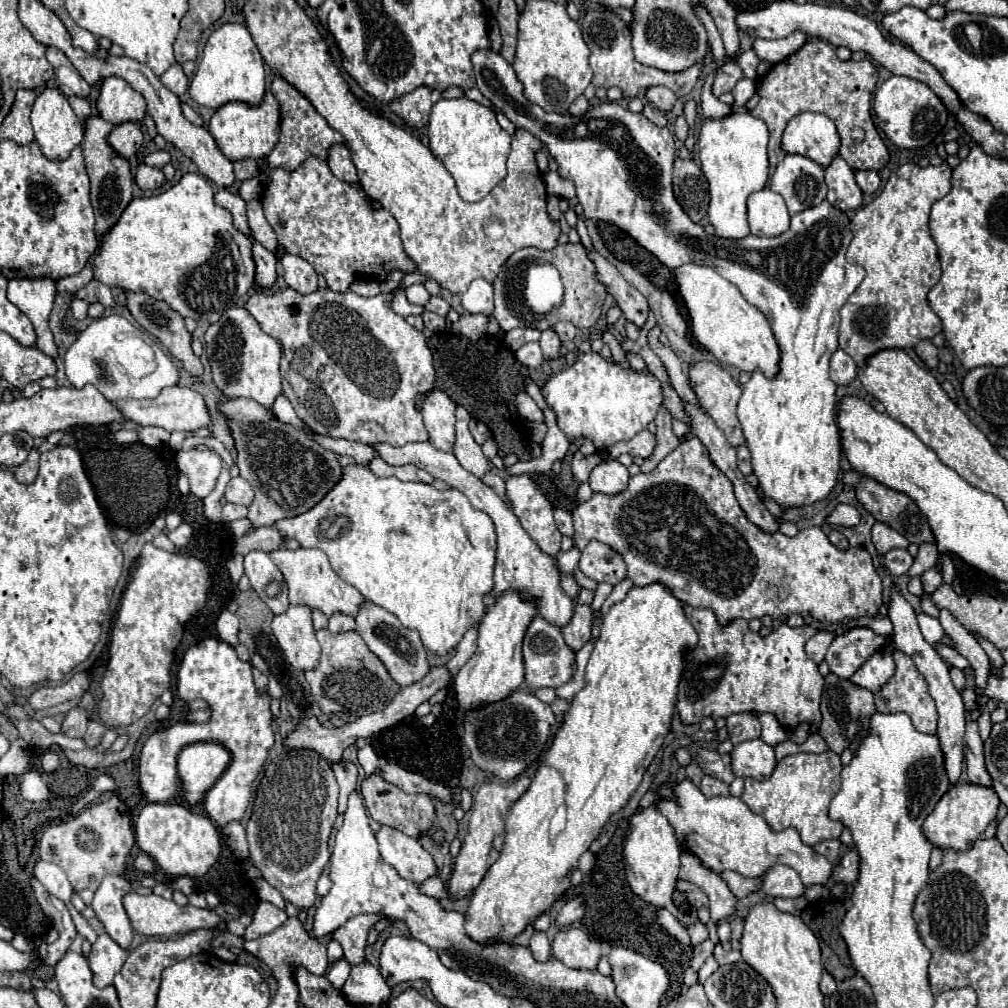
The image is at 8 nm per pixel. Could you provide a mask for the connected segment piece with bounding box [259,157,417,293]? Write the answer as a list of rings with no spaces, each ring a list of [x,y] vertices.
[[[307,157],[295,171],[267,167],[265,159],[259,165],[267,175],[261,205],[279,245],[285,253],[309,261],[325,277],[329,289],[345,293],[353,281],[363,277],[381,283],[393,271],[417,271],[417,263],[403,249],[395,217],[383,207],[375,209],[361,185],[339,181],[327,161]]]

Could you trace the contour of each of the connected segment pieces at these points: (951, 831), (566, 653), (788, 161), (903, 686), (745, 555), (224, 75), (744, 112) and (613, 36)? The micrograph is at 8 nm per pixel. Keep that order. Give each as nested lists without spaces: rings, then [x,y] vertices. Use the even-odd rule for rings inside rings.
[[[973,783],[953,785],[941,797],[941,801],[933,809],[933,813],[925,819],[923,833],[933,845],[937,845],[941,849],[965,851],[979,839],[979,835],[987,829],[987,825],[995,821],[999,805],[1001,805],[1001,801],[999,801],[997,793],[993,791],[993,787],[981,787],[981,785],[973,785]]]
[[[535,617],[523,639],[523,661],[525,661],[525,683],[529,691],[539,687],[561,687],[565,685],[575,671],[575,653],[565,645],[561,629],[547,623],[543,617]]]
[[[785,155],[785,159],[781,163],[777,163],[777,167],[775,167],[775,173],[773,173],[771,181],[769,181],[769,189],[773,189],[775,193],[783,195],[783,199],[787,203],[787,209],[793,215],[793,213],[805,211],[805,209],[815,207],[821,201],[825,201],[827,185],[825,185],[823,173],[825,173],[825,169],[819,163],[811,161],[809,157],[803,157],[803,155]]]
[[[893,649],[893,661],[897,665],[897,673],[893,673],[893,677],[875,693],[875,707],[879,713],[907,713],[913,721],[913,727],[921,733],[937,733],[937,709],[933,705],[933,697],[929,697],[929,689],[925,685],[925,677],[921,677],[921,673],[917,673],[917,667],[913,665],[913,661],[909,661],[909,657],[905,657],[905,653],[901,653],[899,649]]]
[[[691,437],[691,439],[687,439],[685,443],[681,443],[675,451],[671,451],[657,467],[655,467],[655,471],[651,471],[651,473],[639,473],[639,475],[635,475],[635,477],[631,477],[629,479],[629,487],[623,491],[623,493],[617,493],[617,495],[603,495],[603,493],[593,493],[593,497],[589,499],[589,501],[585,501],[585,503],[581,503],[575,511],[573,511],[573,527],[575,527],[575,535],[573,535],[573,541],[575,541],[575,545],[577,545],[577,549],[585,549],[587,547],[587,543],[591,541],[591,539],[597,539],[597,541],[601,541],[601,543],[607,543],[609,547],[613,547],[617,553],[621,553],[623,555],[623,559],[625,559],[625,563],[627,563],[627,577],[637,585],[637,587],[645,587],[645,585],[651,585],[651,583],[661,583],[661,585],[665,585],[667,589],[669,589],[669,593],[673,593],[679,601],[683,601],[683,603],[687,603],[687,605],[693,605],[693,607],[707,607],[707,609],[713,609],[715,611],[715,615],[717,615],[717,621],[719,623],[727,623],[727,621],[731,621],[731,619],[747,619],[747,621],[751,621],[751,619],[755,619],[755,617],[763,617],[763,615],[769,615],[769,617],[773,617],[773,619],[777,619],[777,617],[783,617],[783,619],[787,619],[787,615],[789,613],[799,613],[799,615],[813,615],[819,623],[823,623],[823,625],[833,625],[833,623],[841,623],[841,621],[845,621],[845,619],[851,619],[851,621],[857,621],[857,619],[861,619],[861,617],[875,617],[877,615],[877,611],[879,611],[879,607],[883,605],[883,587],[881,587],[881,577],[877,575],[877,571],[875,571],[875,567],[873,567],[873,561],[871,561],[871,555],[869,555],[869,551],[865,551],[863,547],[849,547],[849,549],[845,549],[845,551],[841,551],[841,549],[837,549],[835,545],[831,545],[829,543],[829,539],[827,539],[827,535],[821,531],[821,527],[809,527],[809,529],[801,529],[795,537],[785,537],[783,533],[773,533],[773,535],[769,535],[769,533],[763,533],[757,525],[753,525],[747,517],[745,517],[745,513],[743,513],[743,509],[739,507],[739,503],[737,503],[737,499],[735,499],[735,493],[733,493],[733,483],[725,477],[725,473],[721,473],[715,465],[713,465],[713,461],[711,461],[711,457],[709,457],[709,453],[707,453],[707,449],[705,449],[705,445],[697,439],[697,437]]]
[[[225,23],[217,27],[207,39],[201,61],[195,69],[195,77],[189,85],[191,99],[203,107],[217,109],[229,101],[259,105],[263,93],[265,93],[265,67],[247,27],[241,23]]]
[[[741,79],[735,89],[735,103],[731,113],[723,119],[705,119],[699,133],[699,159],[701,169],[709,181],[709,221],[715,227],[717,237],[741,239],[749,235],[747,225],[747,207],[745,201],[753,191],[761,191],[769,179],[769,161],[767,161],[767,141],[769,131],[765,121],[753,117],[747,109],[747,101],[755,95],[755,79]]]
[[[589,11],[583,21],[581,21],[581,31],[583,31],[583,39],[591,49],[591,69],[593,69],[593,85],[595,87],[619,87],[625,95],[625,99],[643,95],[645,89],[649,85],[665,85],[669,87],[677,97],[685,97],[697,83],[699,73],[701,73],[701,65],[693,65],[683,73],[665,73],[659,71],[655,67],[645,67],[641,63],[635,61],[633,51],[631,51],[631,33],[629,27],[613,13],[607,11]]]

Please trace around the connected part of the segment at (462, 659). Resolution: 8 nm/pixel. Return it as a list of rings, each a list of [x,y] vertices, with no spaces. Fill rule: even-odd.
[[[471,625],[471,629],[465,633],[465,637],[461,639],[461,643],[457,645],[455,655],[449,659],[447,667],[449,667],[449,671],[451,671],[453,675],[467,663],[467,659],[469,659],[469,657],[475,653],[475,649],[477,649],[477,627],[479,627],[479,625]]]

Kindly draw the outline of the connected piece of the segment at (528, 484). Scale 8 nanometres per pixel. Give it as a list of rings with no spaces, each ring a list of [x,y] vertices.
[[[511,475],[505,481],[505,497],[529,537],[543,553],[555,557],[559,553],[561,533],[553,519],[553,505],[540,492],[531,475]]]

